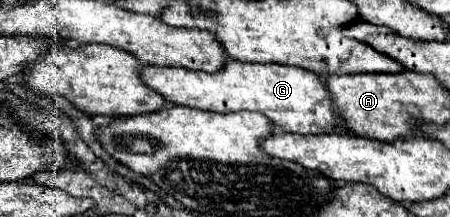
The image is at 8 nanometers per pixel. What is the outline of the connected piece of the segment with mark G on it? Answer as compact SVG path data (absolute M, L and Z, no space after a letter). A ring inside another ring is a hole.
M230 59L216 73L190 71L182 67L146 65L140 69L140 77L144 85L162 95L172 105L218 113L232 113L242 109L258 111L284 131L302 135L342 131L338 129L340 119L332 111L330 93L322 85L322 79L312 71L300 67L288 67L278 63L242 63Z

